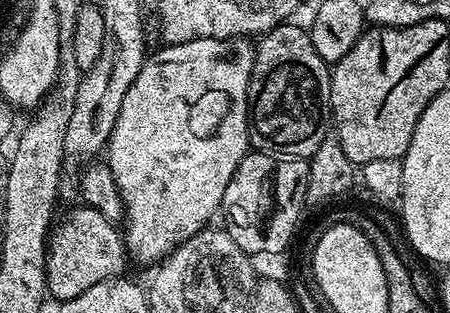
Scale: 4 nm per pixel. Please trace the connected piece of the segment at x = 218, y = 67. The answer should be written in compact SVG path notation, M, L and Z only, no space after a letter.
M197 37L191 41L185 41L179 45L167 44L166 49L158 53L158 61L154 59L147 60L142 66L140 75L128 87L128 95L124 95L124 103L120 107L120 119L116 119L116 127L110 136L110 143L104 150L105 160L110 166L114 182L122 197L123 207L125 209L124 240L126 242L126 251L131 258L138 261L161 262L170 256L170 253L177 245L182 245L189 237L194 237L202 232L211 224L210 216L219 212L224 191L236 171L236 167L241 163L246 154L251 152L250 144L250 102L248 94L250 91L250 76L254 70L254 50L255 46L246 39L216 39L215 37Z

